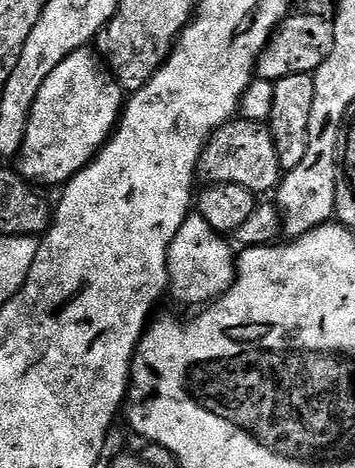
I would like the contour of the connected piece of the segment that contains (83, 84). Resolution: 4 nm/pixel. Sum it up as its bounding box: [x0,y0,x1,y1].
[16,49,123,188]

